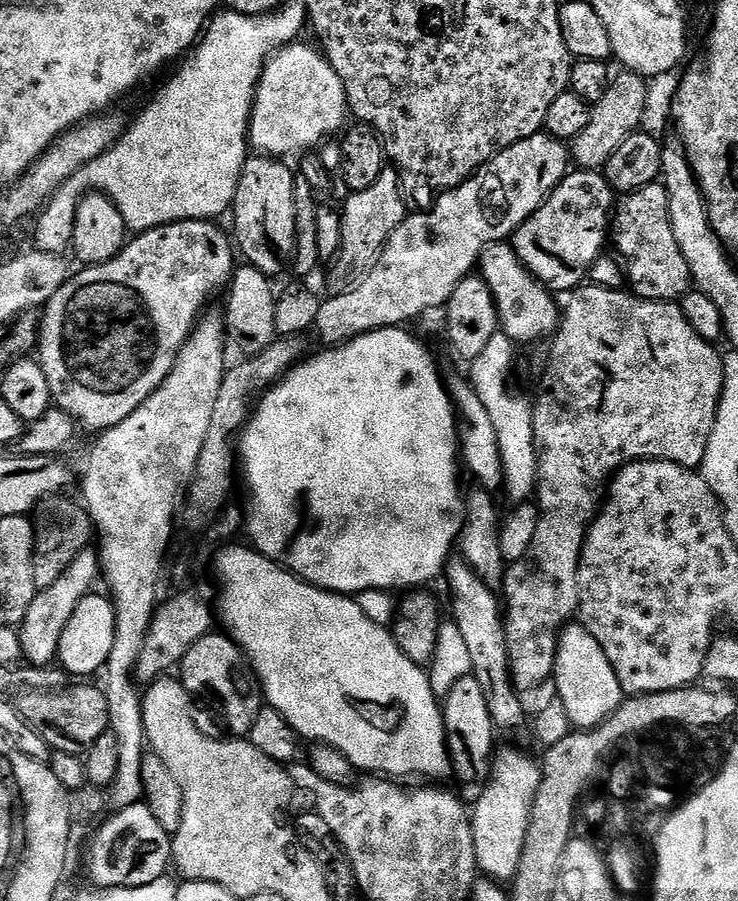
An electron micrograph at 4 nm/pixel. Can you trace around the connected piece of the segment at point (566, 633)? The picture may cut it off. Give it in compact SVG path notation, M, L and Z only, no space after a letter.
M569 622L560 629L555 684L555 695L565 706L571 727L576 730L597 728L626 699L618 682L618 674L614 674L614 666L610 666L610 658L606 658L602 646L594 642L590 630L583 628L579 622Z

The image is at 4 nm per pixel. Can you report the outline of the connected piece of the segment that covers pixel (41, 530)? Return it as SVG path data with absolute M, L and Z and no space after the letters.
M68 494L53 496L44 501L34 512L34 523L38 529L36 549L34 550L34 582L37 589L54 586L62 574L78 558L78 554L89 551L94 540L92 515L79 499L71 500Z

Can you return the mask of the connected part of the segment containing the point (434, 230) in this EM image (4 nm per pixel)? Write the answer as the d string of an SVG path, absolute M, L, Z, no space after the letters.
M541 134L531 136L506 150L502 150L493 160L489 160L480 171L466 182L448 192L441 192L427 210L405 215L404 221L390 234L376 267L354 290L337 296L329 295L318 310L315 331L325 340L325 345L339 346L348 340L358 338L379 328L398 328L407 325L407 320L428 312L431 308L443 309L454 286L462 282L464 276L473 275L480 263L482 250L488 244L508 240L532 217L548 200L553 190L570 171L570 148L563 140Z

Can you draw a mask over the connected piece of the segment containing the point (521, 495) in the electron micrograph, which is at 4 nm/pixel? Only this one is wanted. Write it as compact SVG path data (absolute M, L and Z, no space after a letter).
M498 331L490 343L483 348L482 354L470 362L470 379L478 398L486 405L494 430L498 434L498 446L502 446L502 466L504 467L503 491L508 492L513 502L528 502L537 495L540 475L538 449L534 442L534 422L532 404L524 396L512 389L512 371L516 368L518 346L506 333Z

